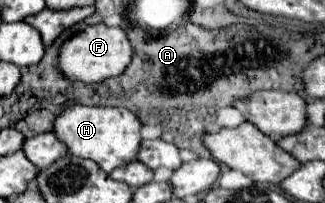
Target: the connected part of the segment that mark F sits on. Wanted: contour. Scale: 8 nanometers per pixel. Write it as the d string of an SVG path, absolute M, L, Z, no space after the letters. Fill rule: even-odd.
M89 25L85 31L73 35L69 41L61 45L57 67L69 81L81 83L99 83L109 77L121 75L131 61L131 45L127 33L121 27L107 27L107 25Z

